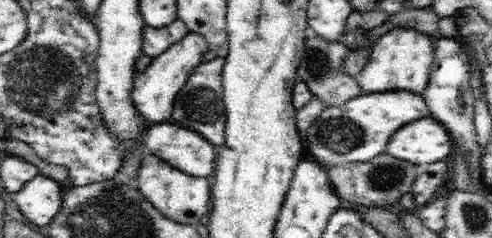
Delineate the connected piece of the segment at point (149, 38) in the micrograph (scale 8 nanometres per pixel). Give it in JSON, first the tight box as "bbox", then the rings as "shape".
{"bbox":[142,19,188,59],"shape":[[[180,19],[170,22],[170,25],[163,28],[153,28],[146,25],[143,27],[142,32],[144,40],[142,43],[143,53],[154,59],[160,54],[166,53],[170,46],[182,41],[182,38],[185,38],[188,34],[188,28]]]}

